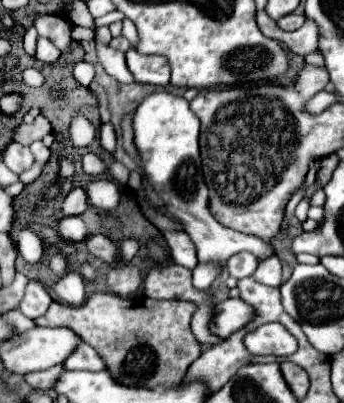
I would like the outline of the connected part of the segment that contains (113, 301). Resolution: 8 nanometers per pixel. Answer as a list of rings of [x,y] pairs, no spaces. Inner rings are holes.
[[[94,294],[78,308],[52,302],[48,312],[34,322],[38,326],[64,326],[74,330],[102,356],[106,368],[120,382],[128,382],[130,386],[174,386],[200,356],[200,342],[190,330],[192,314],[194,304],[182,300]]]

